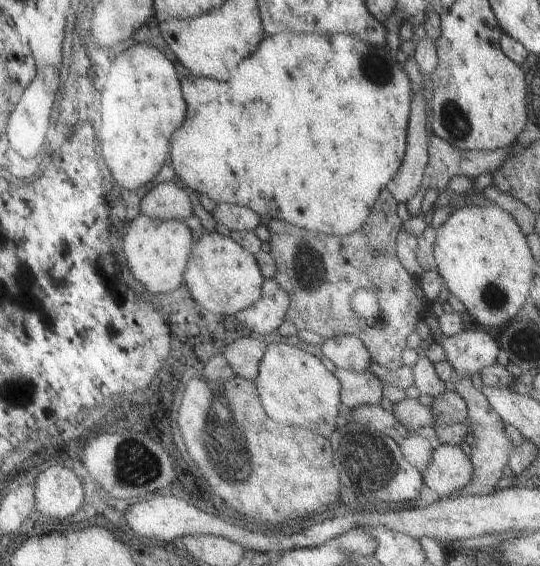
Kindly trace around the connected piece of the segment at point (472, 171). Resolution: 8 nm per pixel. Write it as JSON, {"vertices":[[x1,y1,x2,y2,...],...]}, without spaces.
{"vertices":[[430,132,428,133,428,136,429,160,424,168,424,175,422,175,416,193,414,193,410,199,405,201,405,206,410,216,418,215,418,212,420,211,420,203,422,202,427,188,436,189,436,191,440,193,442,189,445,189,446,183,448,183,448,181,454,176,475,178,478,177,480,173,491,173,493,169,499,167,499,165,506,159,506,155,508,155,508,148,462,151,462,149,456,149,456,147,452,147,452,145,446,143,446,141,438,139,434,133]]}

